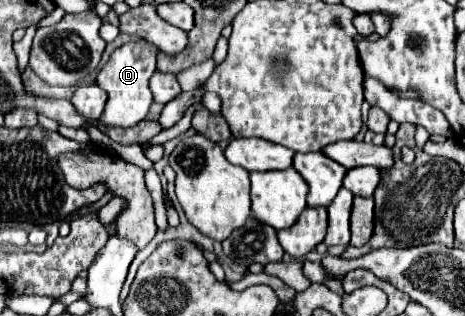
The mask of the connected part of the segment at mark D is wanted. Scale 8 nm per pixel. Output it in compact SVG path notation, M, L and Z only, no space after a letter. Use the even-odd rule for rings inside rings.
M131 40L111 54L111 58L107 60L107 64L101 68L97 76L99 88L103 88L109 96L105 110L99 118L103 126L129 128L145 120L149 106L153 102L153 94L149 90L149 78L155 72L155 54L157 54L157 48L145 40Z

